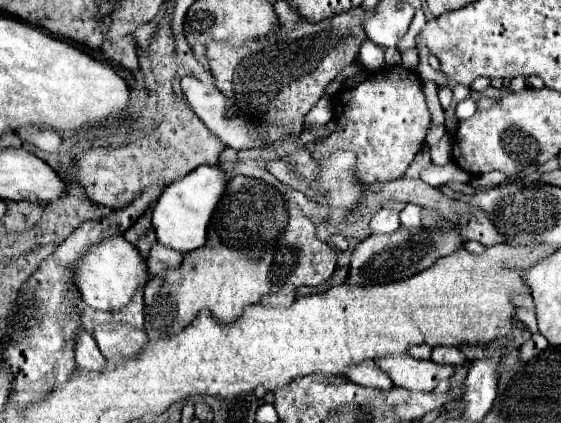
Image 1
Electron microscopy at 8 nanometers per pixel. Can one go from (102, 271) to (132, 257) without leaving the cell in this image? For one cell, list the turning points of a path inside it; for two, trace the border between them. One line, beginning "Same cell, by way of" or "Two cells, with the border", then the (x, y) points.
Same cell, by way of (117, 268)

